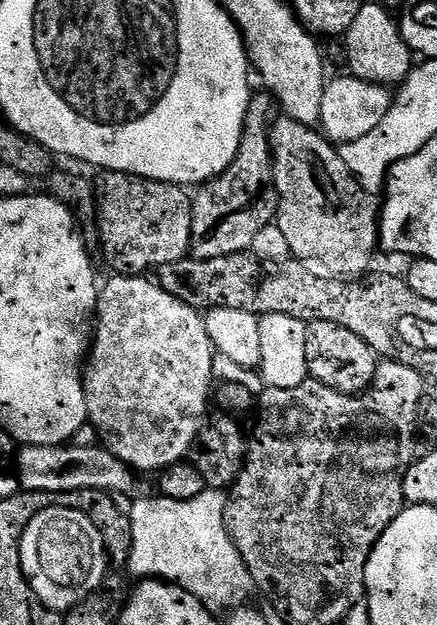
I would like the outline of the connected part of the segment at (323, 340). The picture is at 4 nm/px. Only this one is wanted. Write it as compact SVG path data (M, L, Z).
M312 321L308 325L306 338L306 362L308 375L333 390L344 392L347 396L358 396L366 392L375 382L375 371L379 369L380 361L375 351L353 334L345 326L337 326L333 322Z

